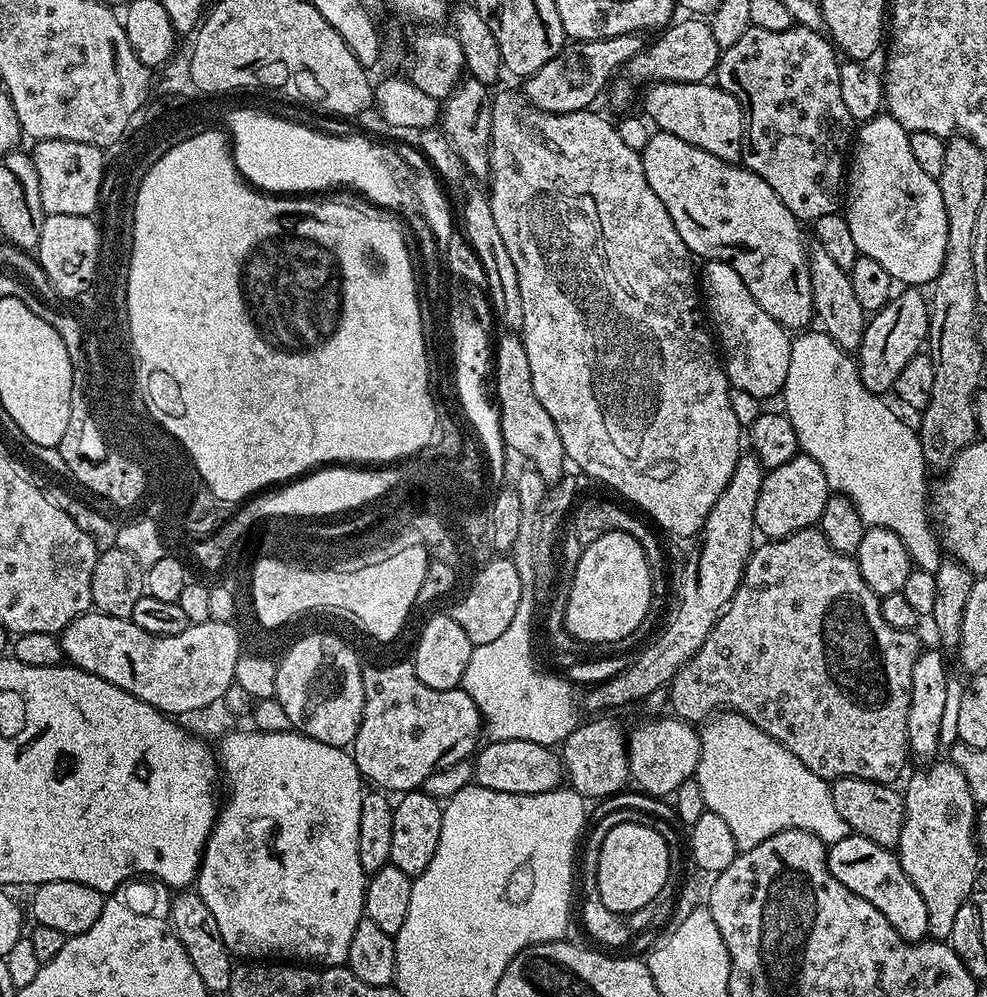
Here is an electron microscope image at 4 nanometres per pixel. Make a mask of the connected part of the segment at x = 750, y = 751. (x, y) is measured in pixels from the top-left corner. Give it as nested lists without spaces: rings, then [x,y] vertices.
[[[724,710],[711,717],[698,733],[700,757],[694,779],[698,786],[702,786],[702,798],[706,798],[707,811],[718,814],[718,818],[724,819],[726,826],[730,826],[730,834],[734,834],[734,842],[740,852],[766,842],[766,838],[782,830],[806,830],[818,837],[825,846],[842,842],[842,838],[850,835],[848,824],[834,806],[829,781],[814,774],[814,770],[802,766],[802,762],[798,762],[798,758],[794,758],[794,754],[790,754],[786,746],[770,738],[770,734],[754,726],[754,722],[750,722],[739,712]]]

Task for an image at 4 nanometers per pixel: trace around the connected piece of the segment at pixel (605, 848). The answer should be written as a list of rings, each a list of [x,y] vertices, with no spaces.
[[[622,824],[614,826],[602,841],[597,864],[597,890],[599,907],[613,914],[644,912],[655,905],[664,891],[670,870],[670,850],[662,834],[650,826]]]

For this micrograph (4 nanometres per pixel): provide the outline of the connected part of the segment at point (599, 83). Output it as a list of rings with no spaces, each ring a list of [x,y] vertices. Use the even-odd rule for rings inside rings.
[[[631,32],[616,36],[612,40],[578,40],[565,43],[564,49],[542,70],[523,81],[522,94],[534,108],[554,114],[570,114],[585,111],[600,96],[604,87],[609,87],[613,79],[612,71],[616,67],[626,66],[630,58],[634,58],[646,46],[646,40],[641,33]]]

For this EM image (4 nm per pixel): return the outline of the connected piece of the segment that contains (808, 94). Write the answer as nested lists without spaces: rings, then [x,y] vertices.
[[[794,26],[790,30],[762,30],[761,28],[750,27],[746,30],[746,34],[742,34],[742,38],[738,38],[738,42],[734,42],[734,46],[721,51],[720,61],[716,63],[715,83],[740,103],[746,117],[744,148],[740,151],[743,167],[758,174],[758,178],[762,178],[762,182],[766,182],[766,186],[770,186],[770,190],[774,190],[774,194],[778,194],[778,198],[782,198],[786,210],[790,210],[790,214],[794,214],[801,222],[807,222],[807,220],[814,222],[818,218],[822,218],[822,214],[834,214],[840,212],[842,208],[842,185],[846,180],[846,157],[849,155],[850,145],[854,140],[854,122],[842,102],[842,89],[838,86],[841,63],[842,60],[837,49],[823,31],[799,26]]]

